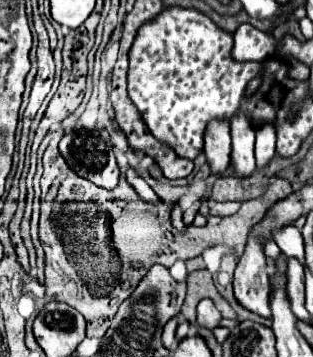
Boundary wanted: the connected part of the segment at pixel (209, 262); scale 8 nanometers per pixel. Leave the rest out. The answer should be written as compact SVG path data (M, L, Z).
M221 245L213 248L208 248L203 252L202 258L205 262L206 268L212 274L216 272L216 267L219 267L222 255L225 255L225 252L227 252L227 254L233 254L233 256L237 259L232 250L225 250L225 246Z

